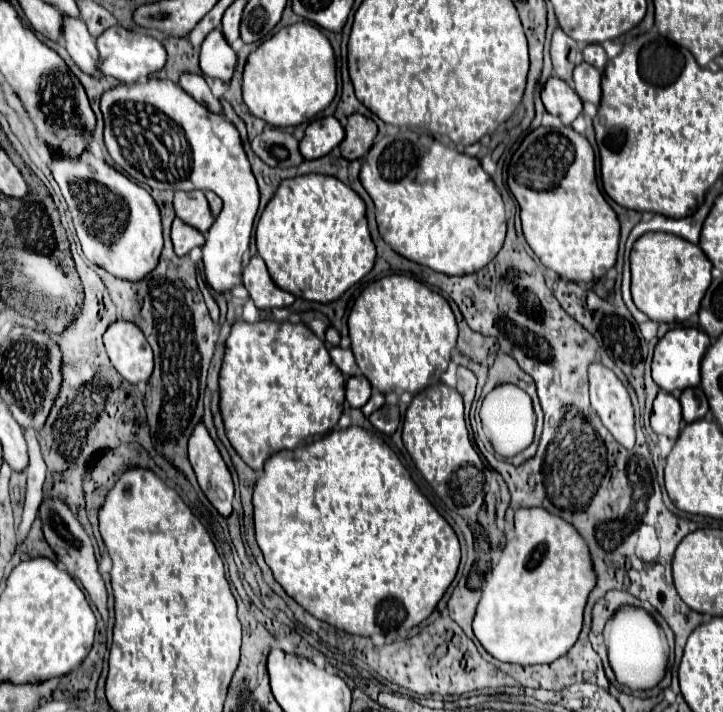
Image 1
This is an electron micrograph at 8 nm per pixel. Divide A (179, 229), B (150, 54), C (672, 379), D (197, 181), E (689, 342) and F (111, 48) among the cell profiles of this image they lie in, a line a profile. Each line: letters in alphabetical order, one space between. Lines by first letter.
A
B F
C E
D

